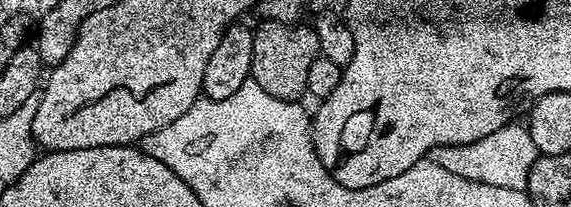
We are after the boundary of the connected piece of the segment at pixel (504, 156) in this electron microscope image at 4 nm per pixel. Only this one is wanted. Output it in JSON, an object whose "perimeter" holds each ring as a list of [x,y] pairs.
{"perimeter":[[[512,122],[503,128],[493,130],[493,134],[485,134],[485,138],[472,144],[437,146],[430,152],[429,158],[437,162],[437,166],[445,166],[445,170],[461,174],[461,178],[469,178],[473,182],[526,189],[529,174],[540,155],[537,146],[533,146],[530,127],[523,125],[522,128],[518,122]]]}

